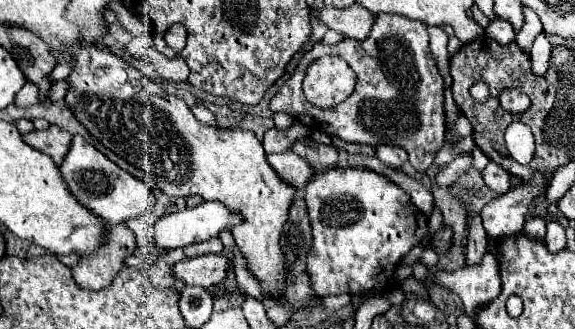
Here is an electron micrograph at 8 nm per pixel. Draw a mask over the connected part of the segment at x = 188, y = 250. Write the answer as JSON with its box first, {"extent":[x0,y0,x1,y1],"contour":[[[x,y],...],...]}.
{"extent":[183,238,223,258],"contour":[[[211,238],[211,240],[205,240],[205,242],[195,242],[195,244],[189,244],[183,248],[185,256],[193,258],[193,256],[201,256],[201,254],[219,254],[223,250],[223,244],[219,238]]]}

